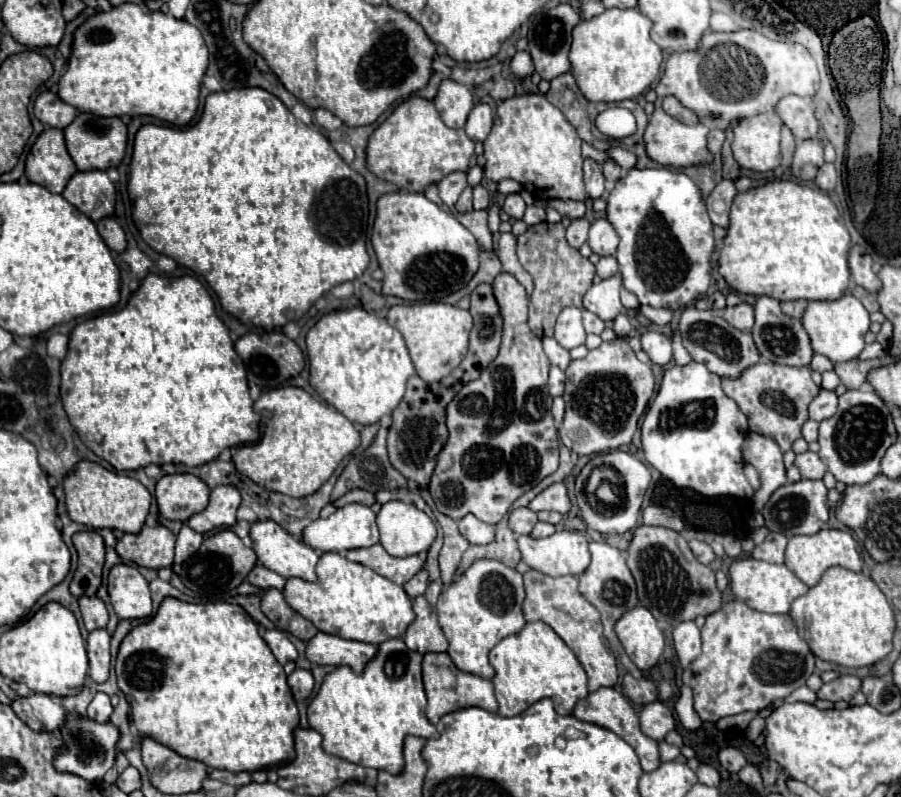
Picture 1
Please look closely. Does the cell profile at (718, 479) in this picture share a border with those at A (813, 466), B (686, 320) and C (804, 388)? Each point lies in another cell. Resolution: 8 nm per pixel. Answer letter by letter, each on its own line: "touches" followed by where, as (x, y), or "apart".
A: apart
B: touches (708, 368)
C: touches (736, 403)

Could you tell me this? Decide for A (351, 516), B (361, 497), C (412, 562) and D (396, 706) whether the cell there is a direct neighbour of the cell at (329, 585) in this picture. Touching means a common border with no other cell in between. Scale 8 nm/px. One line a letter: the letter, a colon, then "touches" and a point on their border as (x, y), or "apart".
A: touches (332, 551)
B: apart
C: touches (373, 570)
D: touches (390, 639)

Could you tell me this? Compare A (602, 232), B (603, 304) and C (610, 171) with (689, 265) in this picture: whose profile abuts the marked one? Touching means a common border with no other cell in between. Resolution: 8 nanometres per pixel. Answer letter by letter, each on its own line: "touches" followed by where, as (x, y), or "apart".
A: touches (616, 233)
B: touches (621, 279)
C: touches (619, 179)

